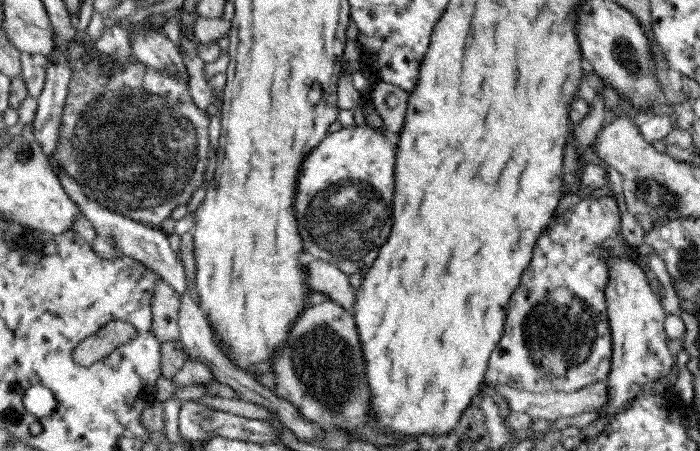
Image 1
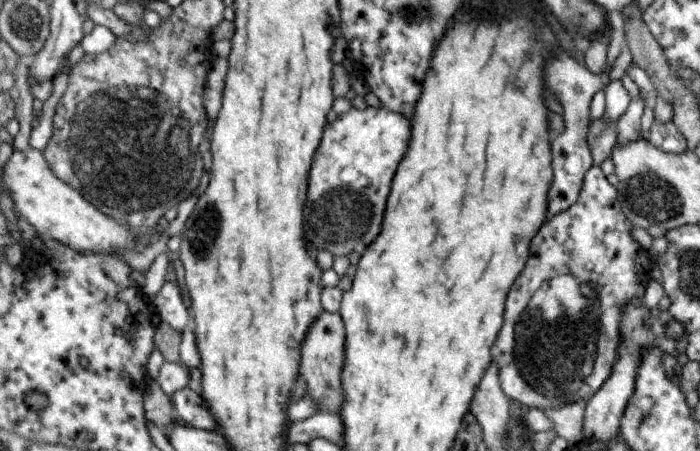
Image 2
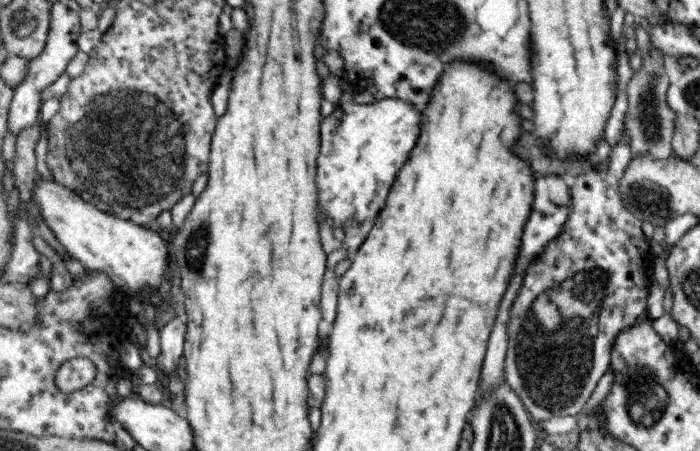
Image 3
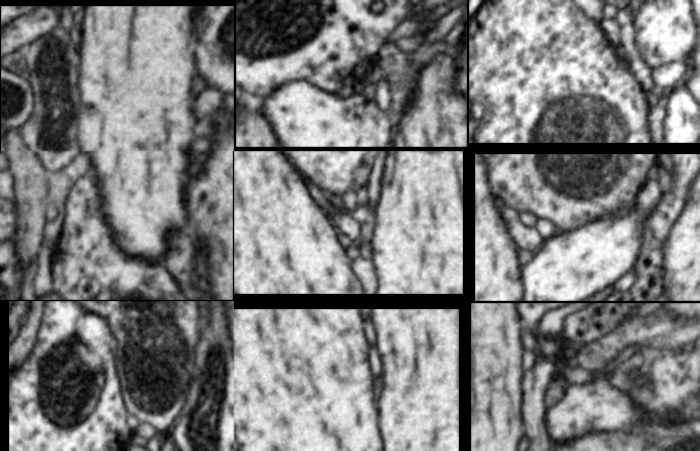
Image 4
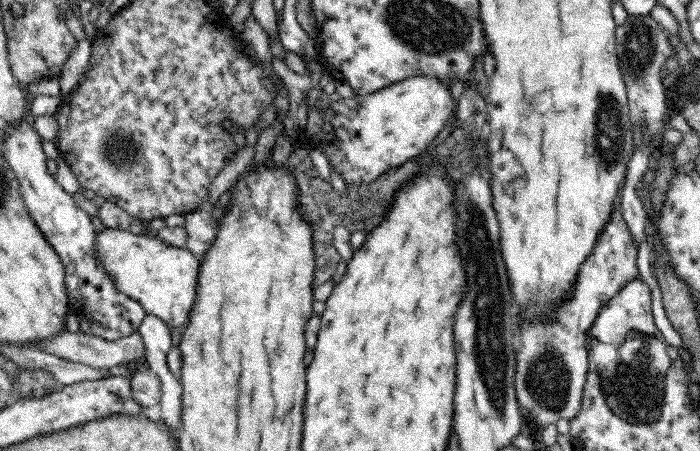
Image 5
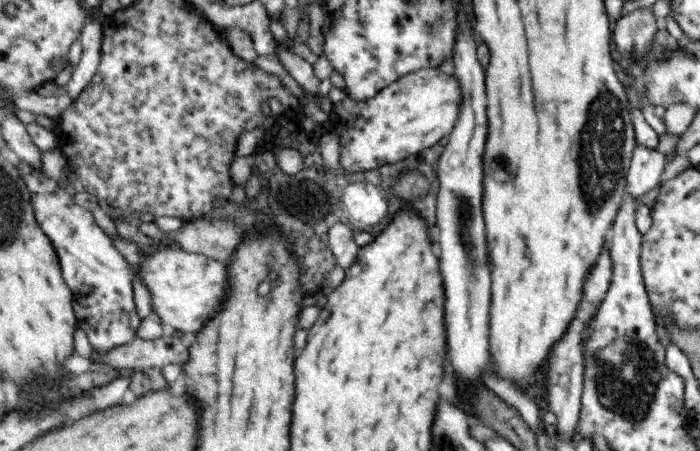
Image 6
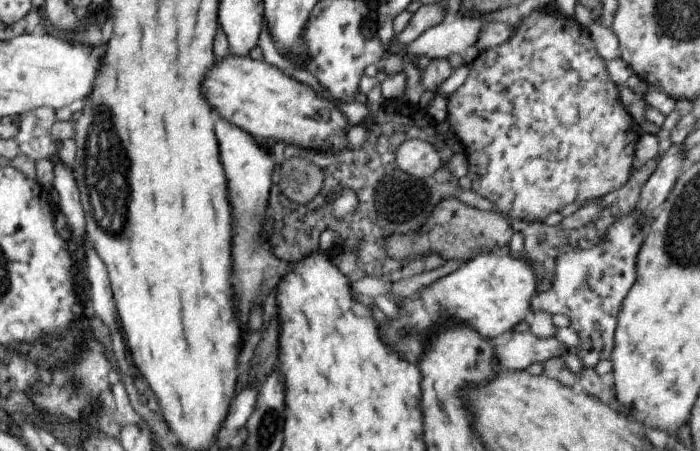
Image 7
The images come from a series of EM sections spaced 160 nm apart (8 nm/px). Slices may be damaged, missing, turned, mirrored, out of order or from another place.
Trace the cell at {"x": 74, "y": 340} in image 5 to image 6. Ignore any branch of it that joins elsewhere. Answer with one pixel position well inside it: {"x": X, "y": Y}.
{"x": 137, "y": 355}

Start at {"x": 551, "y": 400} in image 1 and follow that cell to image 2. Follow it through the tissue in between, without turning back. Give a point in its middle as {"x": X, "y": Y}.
{"x": 569, "y": 421}

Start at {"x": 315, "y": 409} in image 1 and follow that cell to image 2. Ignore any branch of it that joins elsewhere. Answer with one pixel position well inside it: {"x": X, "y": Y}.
{"x": 323, "y": 361}

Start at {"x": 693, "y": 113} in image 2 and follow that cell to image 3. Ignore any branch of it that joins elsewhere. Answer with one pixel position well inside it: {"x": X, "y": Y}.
{"x": 686, "y": 138}

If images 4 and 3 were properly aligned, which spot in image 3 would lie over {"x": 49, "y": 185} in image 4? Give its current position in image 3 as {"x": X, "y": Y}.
{"x": 649, "y": 186}

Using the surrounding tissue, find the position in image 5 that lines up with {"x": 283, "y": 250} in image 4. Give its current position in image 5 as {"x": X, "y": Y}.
{"x": 412, "y": 257}

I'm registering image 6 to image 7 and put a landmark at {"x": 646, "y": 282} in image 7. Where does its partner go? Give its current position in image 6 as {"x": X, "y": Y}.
{"x": 53, "y": 282}

